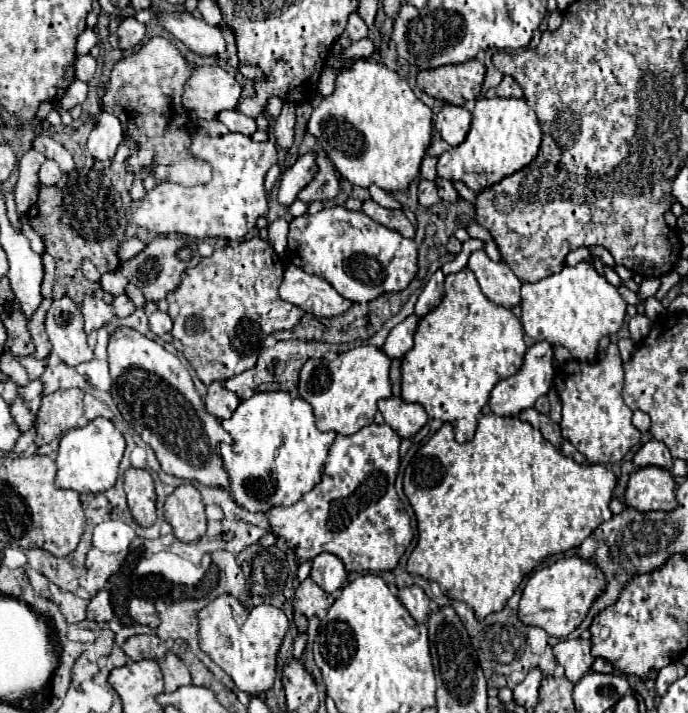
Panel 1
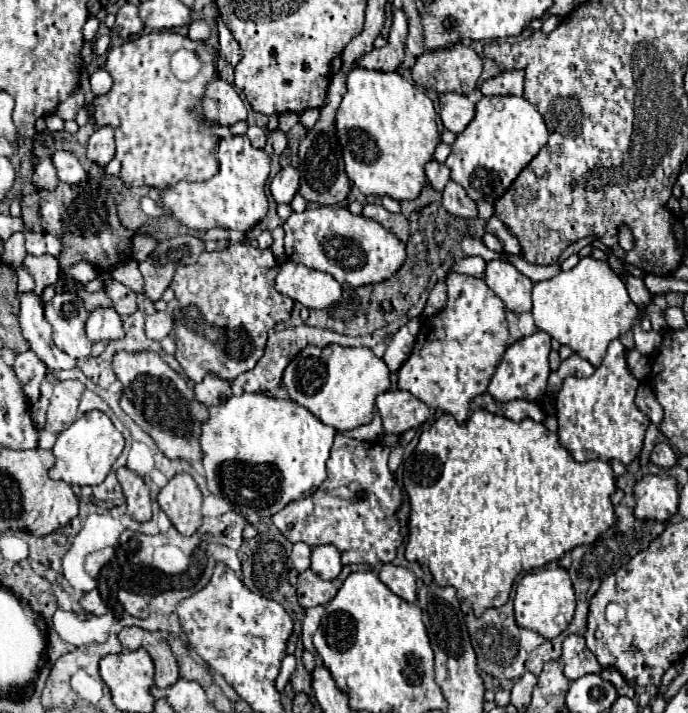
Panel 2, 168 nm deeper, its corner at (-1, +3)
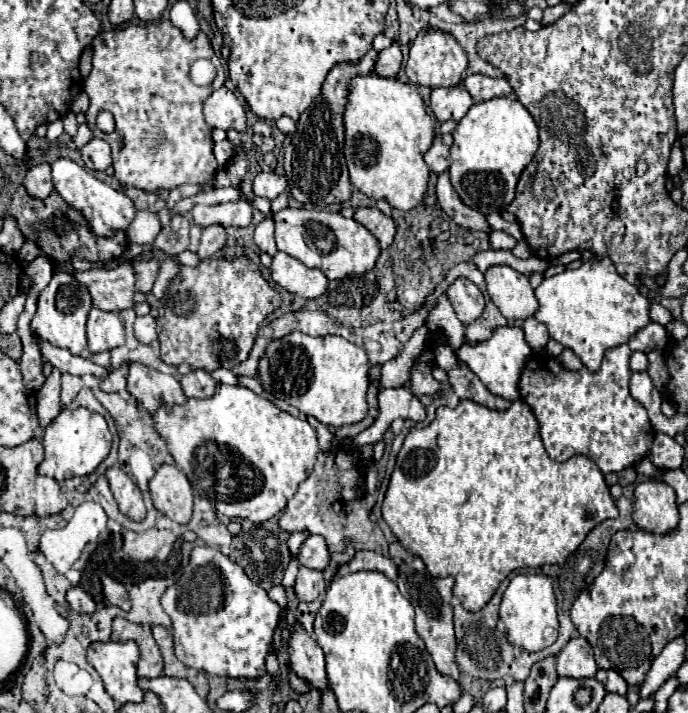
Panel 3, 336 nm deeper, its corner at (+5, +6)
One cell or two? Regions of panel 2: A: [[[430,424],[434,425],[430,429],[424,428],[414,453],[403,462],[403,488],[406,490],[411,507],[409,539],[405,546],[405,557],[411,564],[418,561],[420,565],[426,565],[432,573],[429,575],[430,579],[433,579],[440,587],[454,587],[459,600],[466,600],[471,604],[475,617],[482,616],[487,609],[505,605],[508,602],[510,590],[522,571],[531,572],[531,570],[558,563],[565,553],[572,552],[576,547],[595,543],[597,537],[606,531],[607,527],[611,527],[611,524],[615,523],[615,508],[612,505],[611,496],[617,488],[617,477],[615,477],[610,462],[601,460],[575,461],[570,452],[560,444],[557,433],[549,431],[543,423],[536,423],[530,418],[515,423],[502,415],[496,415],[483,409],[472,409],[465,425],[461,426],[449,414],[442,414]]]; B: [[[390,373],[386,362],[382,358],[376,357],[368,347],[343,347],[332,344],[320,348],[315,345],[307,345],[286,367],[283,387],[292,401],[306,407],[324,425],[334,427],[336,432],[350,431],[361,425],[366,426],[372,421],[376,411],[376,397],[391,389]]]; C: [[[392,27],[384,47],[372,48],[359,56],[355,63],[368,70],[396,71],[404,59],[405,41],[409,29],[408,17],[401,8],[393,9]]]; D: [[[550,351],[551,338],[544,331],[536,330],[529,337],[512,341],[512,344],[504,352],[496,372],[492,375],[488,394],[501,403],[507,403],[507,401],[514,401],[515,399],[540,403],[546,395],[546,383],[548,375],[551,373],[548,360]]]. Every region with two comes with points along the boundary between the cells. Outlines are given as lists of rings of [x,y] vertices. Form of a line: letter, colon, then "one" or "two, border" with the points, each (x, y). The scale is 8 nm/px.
A: one
B: one
C: one
D: one

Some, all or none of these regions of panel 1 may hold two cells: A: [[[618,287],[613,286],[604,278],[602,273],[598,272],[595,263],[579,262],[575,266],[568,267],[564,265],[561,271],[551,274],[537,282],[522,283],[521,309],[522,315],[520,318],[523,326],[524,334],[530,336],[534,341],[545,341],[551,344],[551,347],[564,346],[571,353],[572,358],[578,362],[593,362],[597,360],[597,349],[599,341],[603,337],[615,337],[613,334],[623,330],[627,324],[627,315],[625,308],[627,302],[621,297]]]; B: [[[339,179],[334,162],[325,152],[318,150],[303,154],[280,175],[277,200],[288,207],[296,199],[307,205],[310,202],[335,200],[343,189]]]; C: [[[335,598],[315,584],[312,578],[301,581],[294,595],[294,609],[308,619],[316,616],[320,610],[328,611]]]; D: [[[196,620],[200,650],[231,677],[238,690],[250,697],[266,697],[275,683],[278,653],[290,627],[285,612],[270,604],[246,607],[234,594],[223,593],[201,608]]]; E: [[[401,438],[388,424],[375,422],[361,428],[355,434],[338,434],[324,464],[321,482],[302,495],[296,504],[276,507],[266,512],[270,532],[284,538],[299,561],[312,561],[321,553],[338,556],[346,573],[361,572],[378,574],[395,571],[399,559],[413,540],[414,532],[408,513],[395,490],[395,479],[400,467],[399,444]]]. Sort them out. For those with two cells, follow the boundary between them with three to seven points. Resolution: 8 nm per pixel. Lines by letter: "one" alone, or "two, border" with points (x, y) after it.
A: one
B: two, border (316, 152), (314, 155), (316, 172), (298, 192), (297, 198)
C: one
D: one
E: one

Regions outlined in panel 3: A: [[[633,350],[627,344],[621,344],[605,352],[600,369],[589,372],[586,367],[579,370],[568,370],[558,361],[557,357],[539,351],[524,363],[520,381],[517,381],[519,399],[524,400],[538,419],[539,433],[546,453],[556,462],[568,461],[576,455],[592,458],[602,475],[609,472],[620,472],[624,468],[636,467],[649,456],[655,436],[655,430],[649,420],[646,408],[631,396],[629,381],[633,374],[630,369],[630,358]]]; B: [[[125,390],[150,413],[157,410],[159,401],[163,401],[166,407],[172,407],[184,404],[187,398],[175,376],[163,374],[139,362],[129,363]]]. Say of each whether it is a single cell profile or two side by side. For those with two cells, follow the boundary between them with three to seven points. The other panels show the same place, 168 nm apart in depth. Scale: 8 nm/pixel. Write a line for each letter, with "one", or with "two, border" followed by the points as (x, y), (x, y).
A: one
B: one

